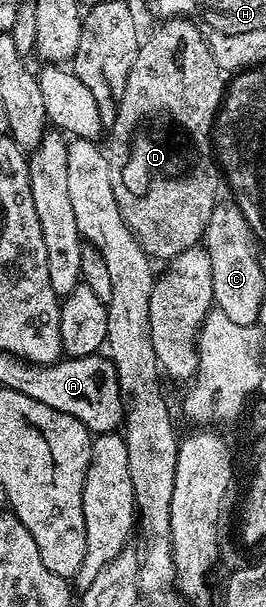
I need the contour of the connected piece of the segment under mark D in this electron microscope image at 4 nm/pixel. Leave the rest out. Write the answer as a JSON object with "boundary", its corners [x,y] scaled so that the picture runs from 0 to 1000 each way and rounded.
{"boundary":[[[662,28],[609,33],[602,44],[568,59],[541,63],[515,81],[515,94],[500,94],[500,114],[485,114],[485,127],[470,133],[470,153],[455,153],[447,178],[429,199],[410,206],[417,216],[417,249],[410,242],[410,267],[417,270],[417,297],[425,298],[425,325],[440,331],[440,344],[455,344],[455,357],[470,371],[508,387],[508,395],[530,404],[530,410],[571,430],[639,430],[714,407],[752,405],[763,387],[786,371],[786,357],[801,351],[823,321],[823,301],[831,308],[831,283],[812,270],[793,241],[793,208],[808,204],[808,189],[823,175],[838,170],[846,148],[846,119],[816,107],[786,74],[763,56],[741,48],[741,41],[711,31]]]}

